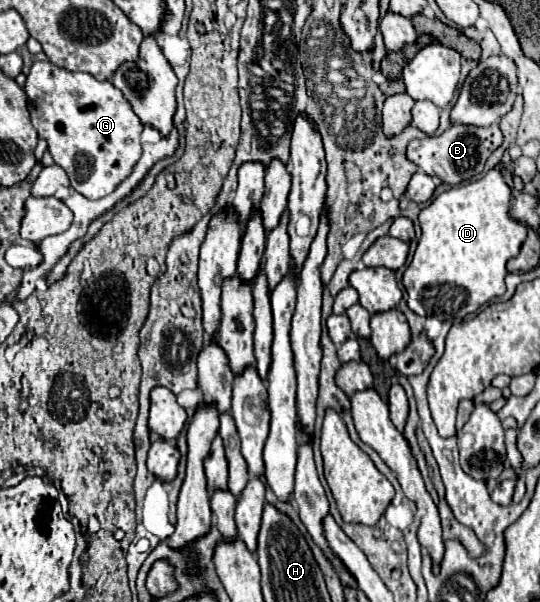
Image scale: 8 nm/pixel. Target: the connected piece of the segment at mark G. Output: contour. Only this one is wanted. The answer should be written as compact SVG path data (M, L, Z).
M36 60L32 62L24 92L32 126L46 140L54 164L66 170L76 192L98 200L130 174L142 154L142 122L110 80L96 80L88 72L70 72L48 60Z

